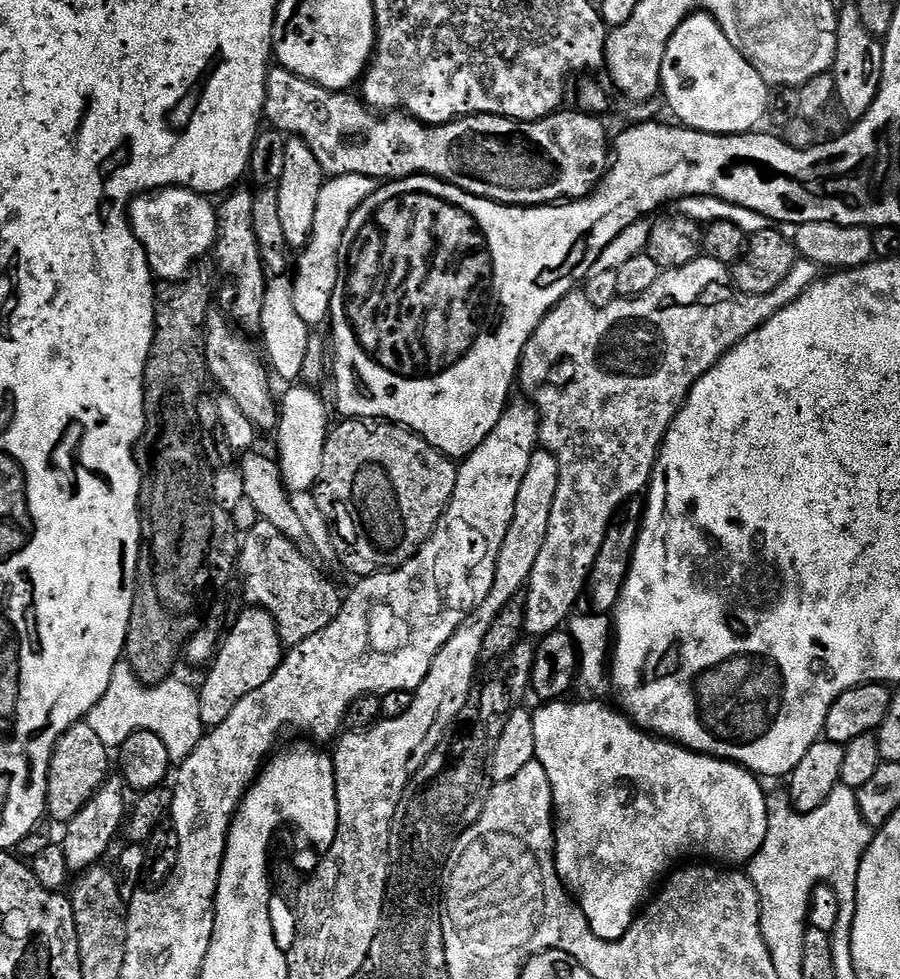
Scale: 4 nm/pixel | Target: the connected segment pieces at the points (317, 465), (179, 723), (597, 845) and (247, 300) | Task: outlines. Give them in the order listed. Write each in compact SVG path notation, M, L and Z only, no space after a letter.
M300 382L285 394L279 401L280 423L274 433L276 444L280 447L278 463L281 478L289 493L312 492L316 487L316 479L322 470L322 450L326 446L326 438L330 431L328 410L324 400L315 387Z
M122 658L114 666L114 674L110 674L106 694L88 711L86 723L110 750L118 749L136 731L152 731L166 744L171 759L182 761L196 749L206 729L200 717L199 691L176 679L146 685L136 677L127 659Z
M548 702L540 706L542 708L532 712L534 746L536 747L536 759L546 770L546 778L550 778L552 787L556 874L560 878L560 883L566 886L567 891L573 897L580 896L576 898L578 898L584 917L595 936L603 940L622 940L635 922L642 905L649 899L653 889L657 887L658 881L673 867L672 860L678 859L680 855L707 858L709 861L719 862L724 866L744 866L749 860L756 857L762 842L766 842L768 796L760 789L759 782L761 783L761 781L747 768L742 768L739 764L732 763L731 760L718 760L714 756L704 755L703 752L691 752L689 748L681 748L671 740L653 736L637 728L623 711L617 710L615 707L612 709L607 708L604 704L596 704L600 702L566 703Z
M229 191L221 199L225 200L219 201L216 210L218 230L214 257L216 256L217 262L220 263L221 270L236 283L236 297L232 300L232 312L230 311L231 319L239 322L245 329L256 330L259 329L262 306L266 302L268 280L258 250L258 234L254 234L254 195L251 191L240 191Z

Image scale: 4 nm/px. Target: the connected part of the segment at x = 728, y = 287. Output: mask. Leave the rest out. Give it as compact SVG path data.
M707 254L701 255L699 260L690 262L681 268L670 268L661 271L658 282L646 290L646 294L631 298L617 298L610 302L604 309L596 309L586 300L586 294L582 290L573 290L565 294L556 305L542 318L542 322L534 330L534 334L526 342L526 350L520 359L520 371L518 373L519 387L524 387L524 392L529 401L534 405L540 418L539 443L543 451L554 454L558 462L560 477L558 478L558 494L554 494L554 510L550 510L550 526L546 530L546 542L542 542L542 554L538 554L538 562L534 562L534 570L530 574L526 592L526 616L529 621L537 620L544 627L544 630L556 630L560 624L569 619L577 611L576 603L580 600L580 595L585 595L586 589L590 584L592 567L598 558L598 550L602 550L602 542L606 530L617 519L616 511L620 504L624 504L635 492L643 493L647 489L652 471L656 465L656 455L660 452L660 447L664 441L664 435L668 432L668 427L674 422L674 418L680 413L680 407L684 405L688 392L696 384L702 374L706 374L723 357L725 352L742 339L743 336L750 335L754 330L758 330L764 325L771 316L778 310L782 310L788 304L792 304L800 295L806 291L818 278L817 265L810 261L800 258L796 265L770 290L770 294L761 296L751 296L741 292L732 282L732 274L729 265L711 260Z

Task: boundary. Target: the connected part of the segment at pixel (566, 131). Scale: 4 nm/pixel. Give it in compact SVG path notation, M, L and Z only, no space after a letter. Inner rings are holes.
M583 110L568 111L553 112L541 120L511 120L500 116L502 132L514 130L526 132L538 144L542 144L560 166L560 180L556 182L554 188L540 192L540 206L554 204L554 198L558 198L558 194L578 194L578 200L592 195L610 167L610 136L608 140L608 132L600 121L603 119L599 115L589 114Z

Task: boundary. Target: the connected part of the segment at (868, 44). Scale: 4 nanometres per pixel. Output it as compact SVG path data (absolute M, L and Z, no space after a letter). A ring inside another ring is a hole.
M853 2L839 9L836 17L836 60L832 63L832 75L836 78L835 103L855 122L868 113L880 89L882 66L884 65L884 45L862 22L862 14Z

